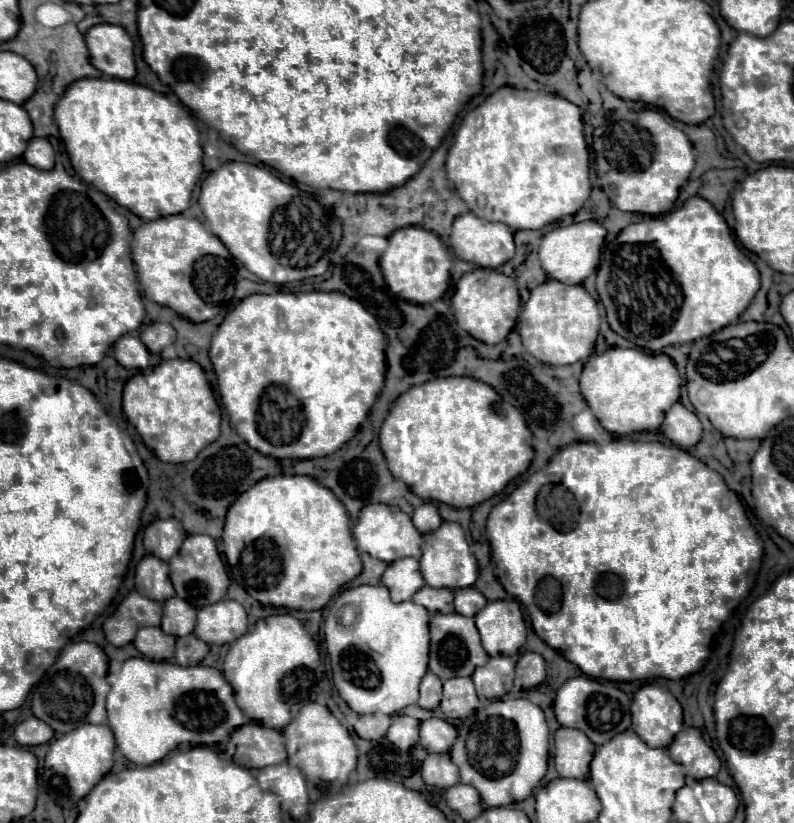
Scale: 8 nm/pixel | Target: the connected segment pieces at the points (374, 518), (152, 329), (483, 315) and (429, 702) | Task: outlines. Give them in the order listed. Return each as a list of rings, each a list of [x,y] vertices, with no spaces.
[[[369,504],[363,508],[357,526],[353,528],[353,538],[357,542],[359,552],[367,552],[369,556],[383,560],[383,562],[395,562],[399,558],[419,558],[421,556],[421,540],[423,536],[417,532],[417,528],[411,524],[411,516],[401,512],[397,506],[387,504]]]
[[[155,322],[149,324],[143,332],[141,332],[141,340],[143,344],[147,344],[149,352],[159,354],[165,346],[175,342],[175,330],[171,324],[163,324],[163,322]]]
[[[475,268],[473,272],[461,276],[461,280],[455,286],[451,304],[453,304],[457,324],[465,332],[469,332],[475,340],[481,340],[485,344],[497,344],[515,326],[517,316],[519,316],[521,296],[517,290],[517,282],[513,278],[509,278],[497,270]]]
[[[427,672],[421,680],[421,696],[419,696],[419,706],[421,708],[427,708],[427,710],[433,710],[437,708],[441,702],[441,680]]]

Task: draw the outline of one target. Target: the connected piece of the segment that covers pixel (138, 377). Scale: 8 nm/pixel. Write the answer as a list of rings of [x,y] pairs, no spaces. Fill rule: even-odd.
[[[165,360],[149,374],[135,374],[123,390],[123,412],[145,446],[163,462],[189,462],[219,438],[221,412],[203,368],[193,360]]]

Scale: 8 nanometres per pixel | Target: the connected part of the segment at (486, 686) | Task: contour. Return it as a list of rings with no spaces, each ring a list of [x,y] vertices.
[[[495,656],[483,668],[477,668],[473,674],[473,682],[477,694],[485,698],[501,698],[513,686],[513,670],[515,658],[511,656]]]

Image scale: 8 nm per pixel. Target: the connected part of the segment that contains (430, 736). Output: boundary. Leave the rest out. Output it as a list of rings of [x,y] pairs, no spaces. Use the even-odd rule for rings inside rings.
[[[429,718],[421,722],[421,738],[419,744],[429,750],[429,752],[449,752],[451,746],[457,740],[457,730],[453,724],[439,720],[439,718]]]

